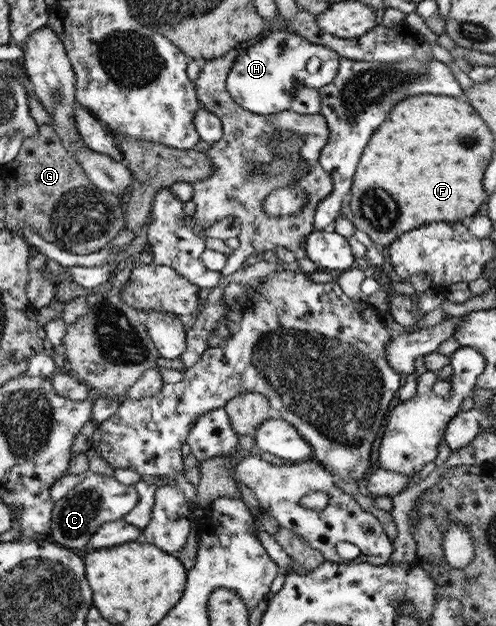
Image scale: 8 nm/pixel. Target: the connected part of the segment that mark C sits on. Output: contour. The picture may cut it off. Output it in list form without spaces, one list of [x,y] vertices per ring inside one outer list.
[[[93,473],[87,475],[67,495],[55,502],[53,520],[48,539],[69,549],[83,552],[89,546],[91,536],[106,522],[123,519],[125,514],[135,508],[139,493],[134,485],[119,483],[115,477]]]

